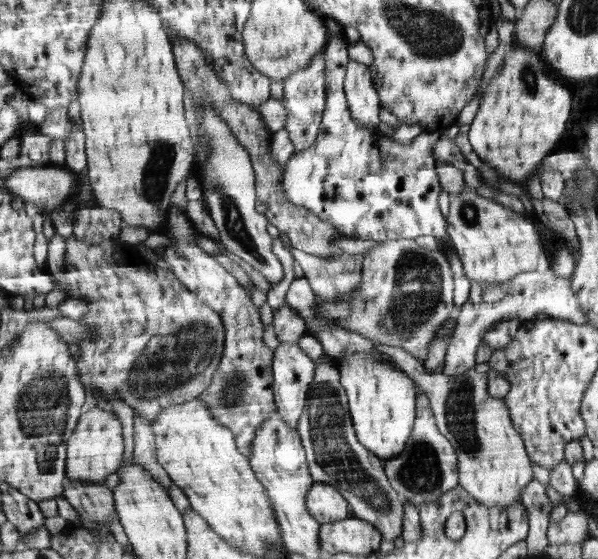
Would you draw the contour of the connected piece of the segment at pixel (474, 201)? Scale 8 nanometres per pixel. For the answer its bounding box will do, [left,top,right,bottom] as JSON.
[447,185,546,283]

